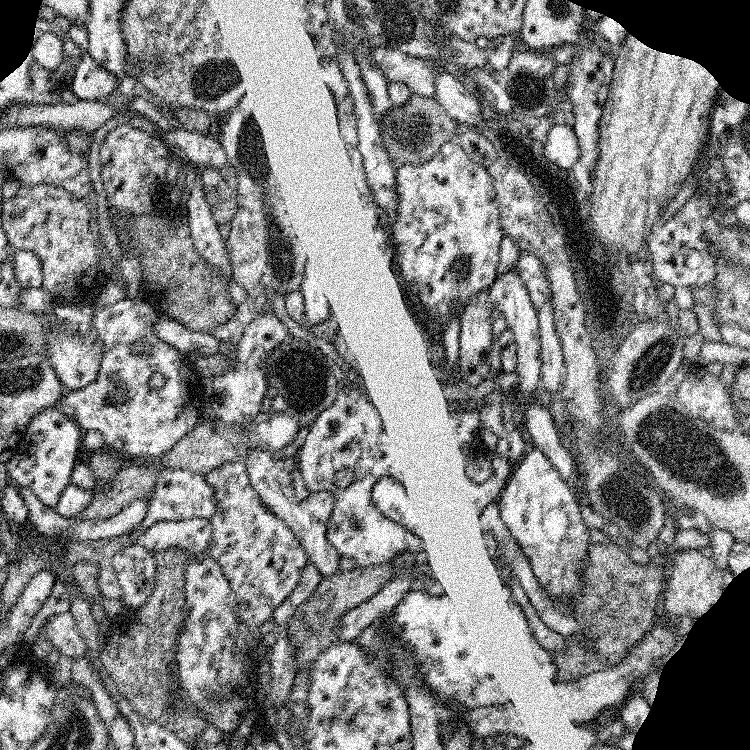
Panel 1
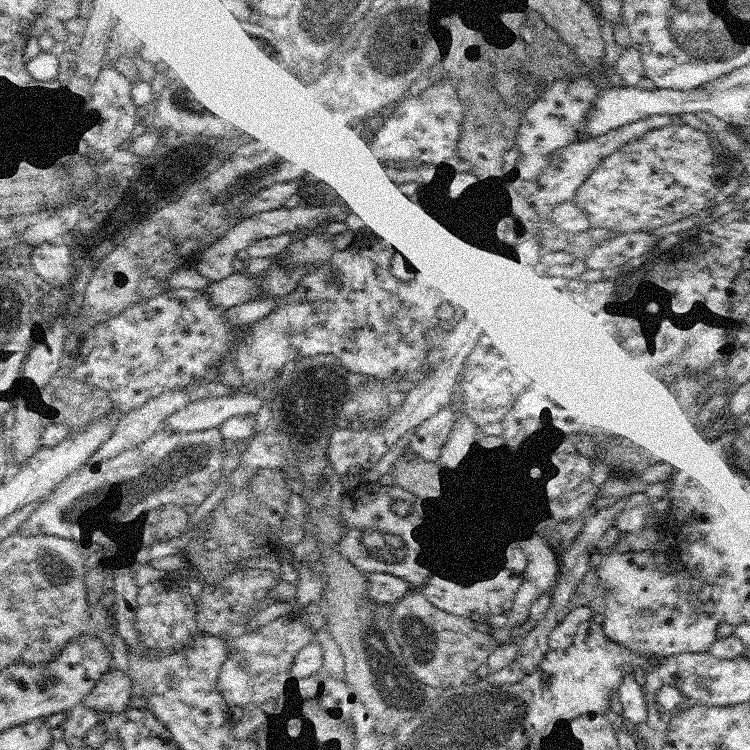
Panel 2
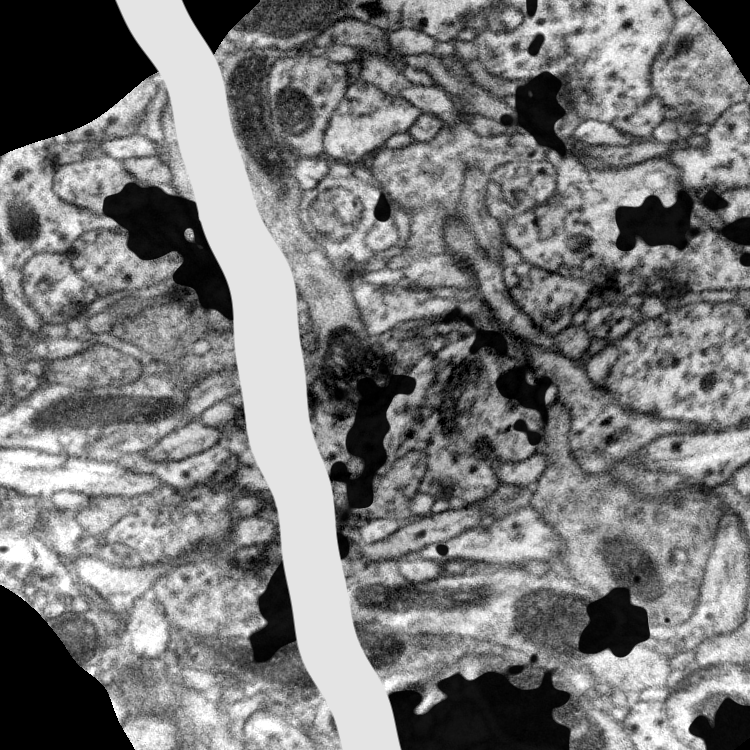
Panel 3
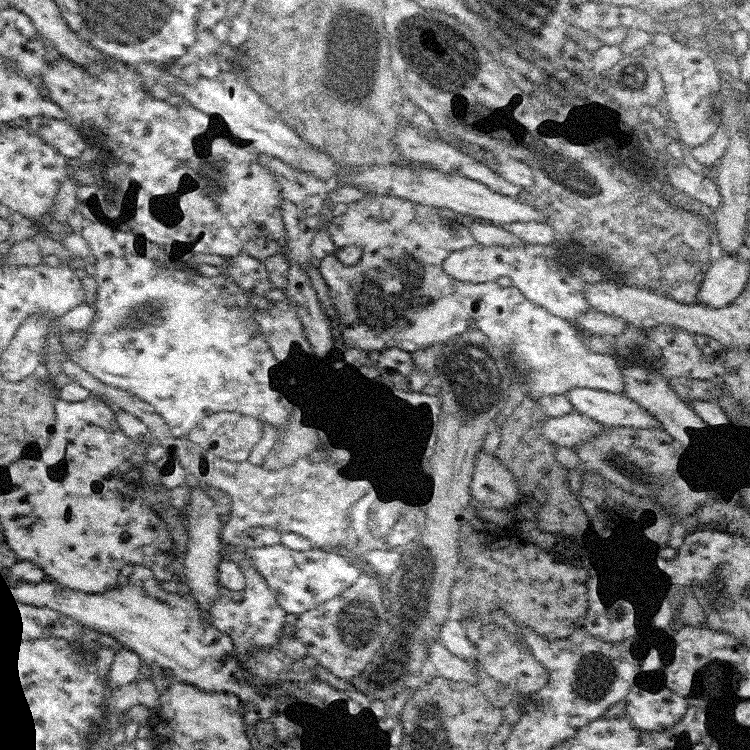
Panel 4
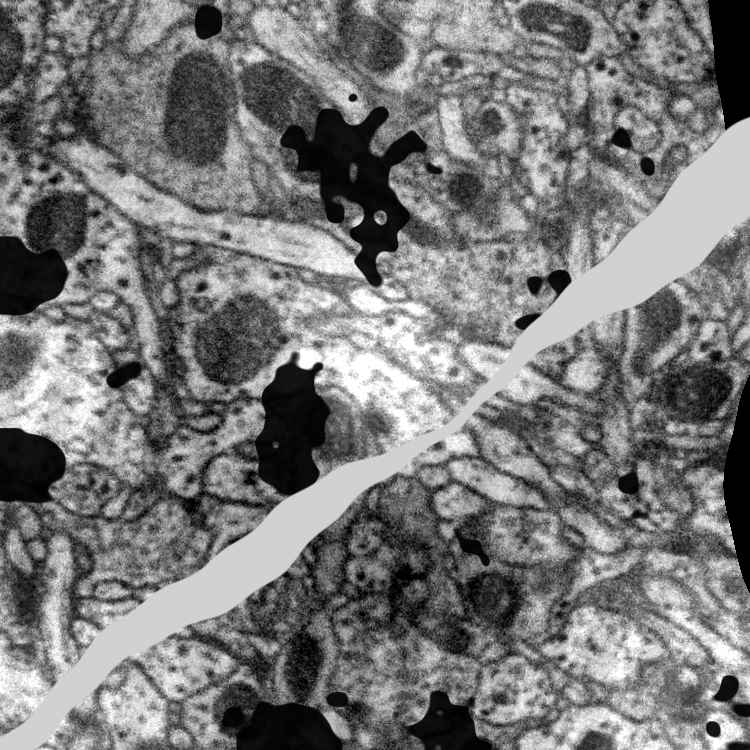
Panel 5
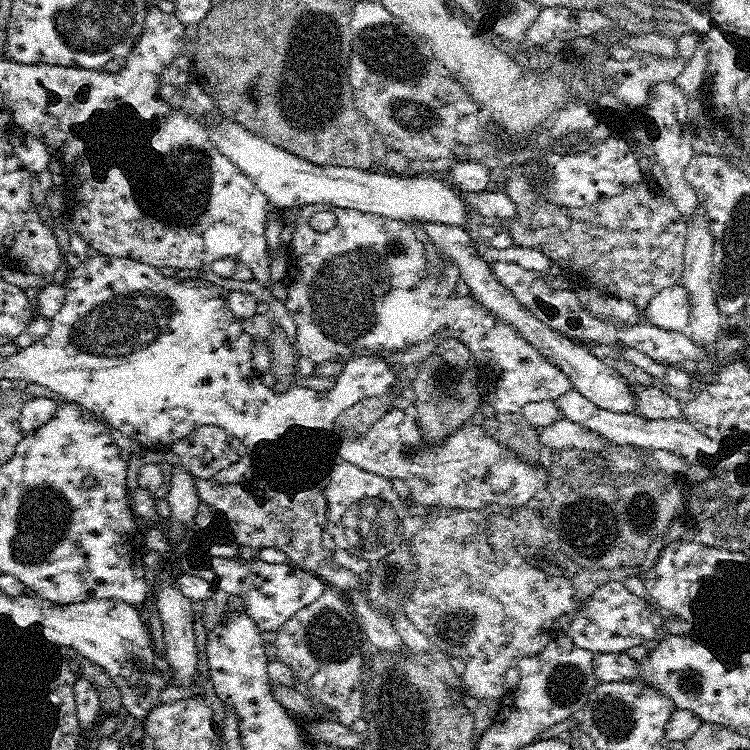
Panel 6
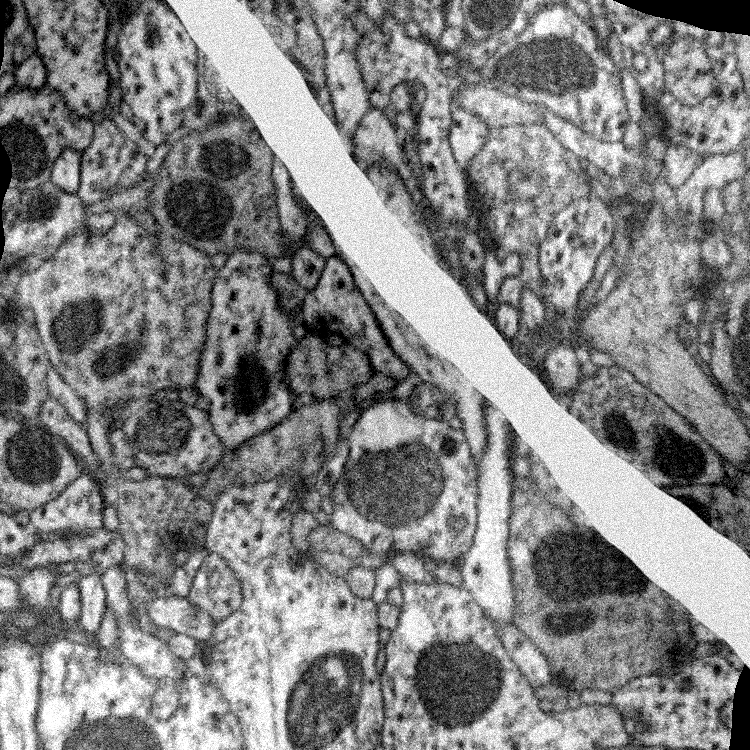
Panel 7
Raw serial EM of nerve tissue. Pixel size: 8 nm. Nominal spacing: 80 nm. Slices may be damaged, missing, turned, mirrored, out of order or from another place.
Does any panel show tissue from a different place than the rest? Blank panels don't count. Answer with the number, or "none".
none

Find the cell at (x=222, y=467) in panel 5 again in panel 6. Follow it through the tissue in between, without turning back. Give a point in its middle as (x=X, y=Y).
(x=469, y=470)

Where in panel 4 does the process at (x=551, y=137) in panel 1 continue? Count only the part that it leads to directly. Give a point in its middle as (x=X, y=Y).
(x=727, y=278)

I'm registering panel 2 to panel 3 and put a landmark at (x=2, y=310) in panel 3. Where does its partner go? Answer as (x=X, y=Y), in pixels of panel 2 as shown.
(x=107, y=620)

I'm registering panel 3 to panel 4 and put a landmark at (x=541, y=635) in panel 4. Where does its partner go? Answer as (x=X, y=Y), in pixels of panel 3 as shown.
(x=92, y=224)

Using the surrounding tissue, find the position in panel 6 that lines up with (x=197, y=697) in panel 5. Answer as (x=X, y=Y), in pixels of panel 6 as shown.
(x=290, y=623)

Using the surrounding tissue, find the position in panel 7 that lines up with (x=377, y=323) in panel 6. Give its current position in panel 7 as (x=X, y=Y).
(x=371, y=446)

